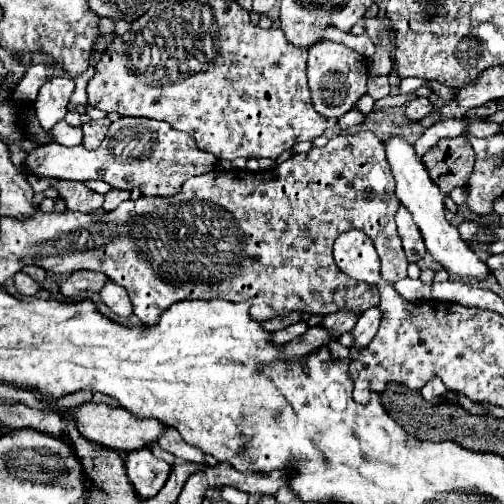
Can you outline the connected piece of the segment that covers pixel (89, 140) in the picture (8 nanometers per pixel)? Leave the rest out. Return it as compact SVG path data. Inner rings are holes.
M103 118L103 120L89 120L87 124L83 124L83 134L85 134L83 146L85 148L97 148L103 142L103 138L107 136L109 124L111 122L107 118Z

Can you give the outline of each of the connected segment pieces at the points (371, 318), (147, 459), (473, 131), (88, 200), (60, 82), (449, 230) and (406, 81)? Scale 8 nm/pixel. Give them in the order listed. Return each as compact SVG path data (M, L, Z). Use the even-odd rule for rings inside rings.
M379 306L369 308L367 312L361 314L359 322L357 322L355 328L351 330L351 334L353 334L353 338L355 338L355 344L351 346L351 358L357 356L357 350L359 350L361 346L367 346L367 344L373 340L373 336L375 336L375 332L377 332L379 324L381 324Z
M149 448L129 452L125 460L127 476L143 500L153 498L169 478L169 464L155 458Z
M470 120L467 130L464 135L471 134L472 136L483 138L495 135L501 132L501 123L486 122L481 120Z
M27 176L27 180L33 186L33 192L45 192L49 186L59 188L61 198L65 200L69 210L79 210L85 214L91 214L95 210L101 208L103 204L103 196L89 190L83 182L71 182L71 180L39 180L33 176Z
M49 76L49 82L41 86L39 96L35 100L35 112L45 132L51 132L55 124L65 118L73 88L75 84L69 76Z
M393 136L385 142L385 152L387 152L387 164L395 178L395 196L413 214L413 220L419 226L425 246L431 252L431 256L451 274L457 274L461 278L485 280L489 276L487 264L469 248L467 242L461 240L457 228L451 222L447 222L445 206L443 206L445 194L433 184L425 164L421 162L421 158L415 152L415 146L409 144L403 136Z
M403 78L403 80L399 80L397 90L399 90L399 94L411 94L411 92L415 92L419 86L431 86L431 88L433 88L431 82L425 82L425 80L419 80L419 78Z

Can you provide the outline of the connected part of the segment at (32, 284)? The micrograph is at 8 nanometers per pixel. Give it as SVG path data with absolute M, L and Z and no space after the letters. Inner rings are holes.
M23 272L15 274L15 286L25 296L35 296L39 292L39 288L41 288L35 278L31 278L29 274L23 274Z

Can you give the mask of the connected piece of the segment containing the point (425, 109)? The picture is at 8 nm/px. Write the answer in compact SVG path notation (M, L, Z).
M417 96L417 98L413 98L413 100L407 104L405 116L407 116L409 120L417 122L417 120L423 120L431 110L433 110L433 106L431 106L429 98L425 98L425 96Z

